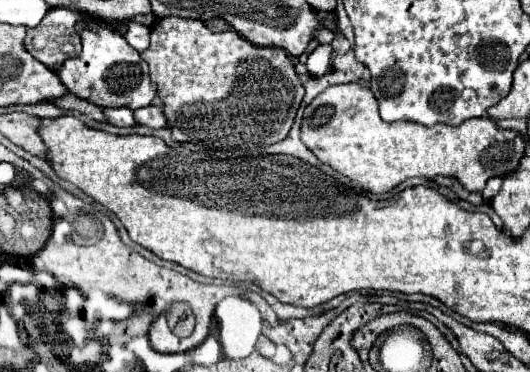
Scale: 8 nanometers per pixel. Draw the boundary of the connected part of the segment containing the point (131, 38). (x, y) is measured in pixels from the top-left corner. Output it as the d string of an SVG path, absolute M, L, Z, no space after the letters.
M129 22L127 30L125 30L125 40L137 52L143 52L147 48L147 44L149 44L149 28L143 26L143 24L137 24L137 22Z

